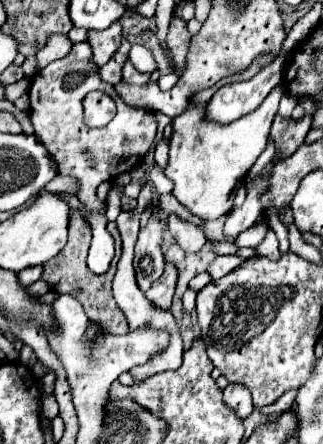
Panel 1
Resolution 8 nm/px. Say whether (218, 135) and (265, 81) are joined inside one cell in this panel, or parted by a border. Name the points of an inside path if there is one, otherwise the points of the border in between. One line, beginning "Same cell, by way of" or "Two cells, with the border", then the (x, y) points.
Two cells, with the border (206, 120), (223, 125), (230, 124), (230, 122), (234, 122), (234, 120), (250, 114), (250, 112), (254, 112), (266, 99), (272, 88), (282, 83)

